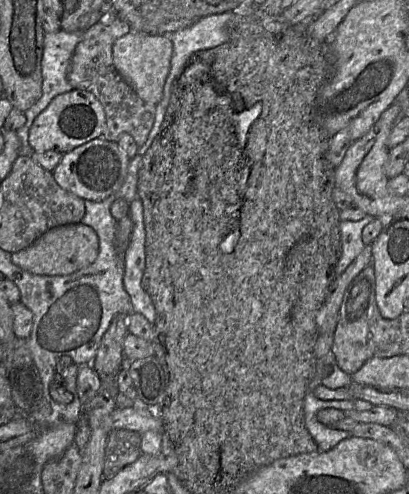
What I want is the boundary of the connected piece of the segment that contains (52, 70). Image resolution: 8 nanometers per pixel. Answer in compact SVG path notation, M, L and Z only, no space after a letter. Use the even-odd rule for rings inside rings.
M83 32L45 33L42 68L42 96L24 114L26 123L16 131L20 141L20 155L30 156L33 149L28 142L29 129L35 118L49 105L57 95L69 92L74 88L67 79L71 59Z

